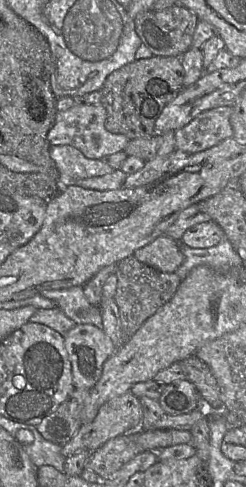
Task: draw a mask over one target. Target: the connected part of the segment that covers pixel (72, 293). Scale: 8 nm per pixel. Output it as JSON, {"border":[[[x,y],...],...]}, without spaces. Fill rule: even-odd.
{"border":[[[82,286],[42,290],[40,294],[55,301],[56,306],[76,324],[92,324],[103,328],[100,306],[93,306],[88,302]]]}

